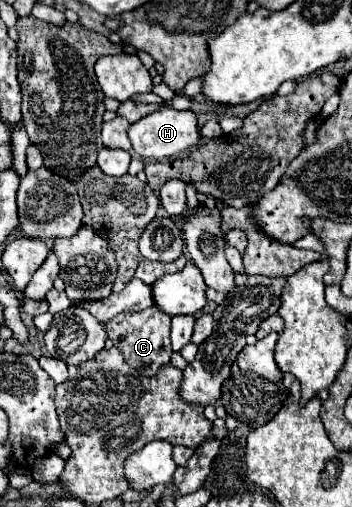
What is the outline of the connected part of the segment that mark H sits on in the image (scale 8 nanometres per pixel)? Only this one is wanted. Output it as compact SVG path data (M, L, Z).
M163 107L159 111L153 111L149 115L145 115L143 119L135 121L129 125L129 141L133 145L133 151L143 157L143 159L151 159L151 161L163 161L165 157L177 157L187 149L193 149L201 135L199 135L199 125L197 125L197 115L193 111L177 111L173 107Z

